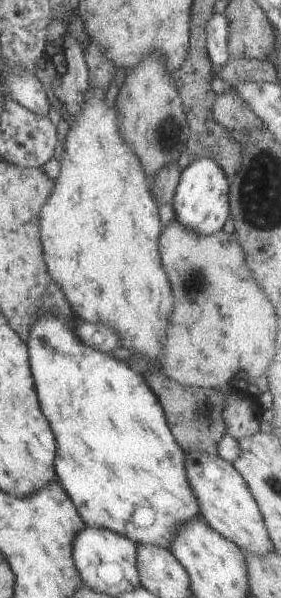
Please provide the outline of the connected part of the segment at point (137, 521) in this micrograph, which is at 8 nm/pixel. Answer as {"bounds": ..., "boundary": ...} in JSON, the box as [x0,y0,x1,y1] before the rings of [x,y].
{"bounds":[27,309,201,551],"boundary":[[[50,309],[44,315],[38,317],[36,323],[32,325],[30,335],[28,335],[27,350],[40,409],[44,417],[49,421],[52,433],[57,441],[57,455],[55,457],[56,475],[66,495],[70,497],[70,501],[78,510],[85,526],[113,531],[122,537],[126,537],[126,539],[130,539],[136,545],[156,545],[156,547],[162,547],[162,549],[170,551],[170,545],[172,545],[172,541],[176,537],[178,527],[201,517],[200,505],[198,505],[198,499],[196,499],[196,495],[194,495],[194,491],[192,491],[192,487],[188,483],[188,477],[186,477],[186,467],[184,467],[184,461],[186,461],[185,452],[176,443],[173,433],[168,427],[163,407],[150,389],[145,378],[133,367],[118,361],[114,355],[100,353],[96,349],[82,345],[80,339],[76,337],[74,330],[68,327],[68,321],[64,317],[58,317]]]}

